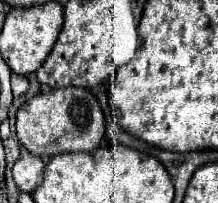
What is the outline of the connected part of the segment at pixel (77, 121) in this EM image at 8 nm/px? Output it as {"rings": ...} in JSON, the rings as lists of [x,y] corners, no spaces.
{"rings":[[[65,87],[55,91],[41,91],[33,99],[25,101],[17,111],[17,137],[21,145],[35,157],[53,157],[59,153],[73,153],[73,151],[93,151],[99,147],[101,139],[105,137],[105,121],[101,107],[91,91],[83,91],[81,87]]]}

